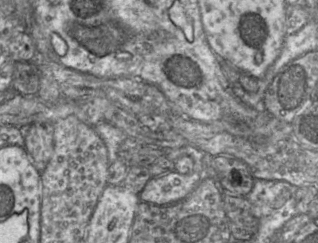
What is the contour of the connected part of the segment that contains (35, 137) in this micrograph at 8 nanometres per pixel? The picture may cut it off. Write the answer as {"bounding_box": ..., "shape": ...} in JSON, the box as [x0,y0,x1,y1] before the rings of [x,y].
{"bounding_box":[21,122,53,172],"shape":[[[34,122],[21,127],[24,137],[24,149],[36,169],[41,172],[53,154],[53,124]]]}

